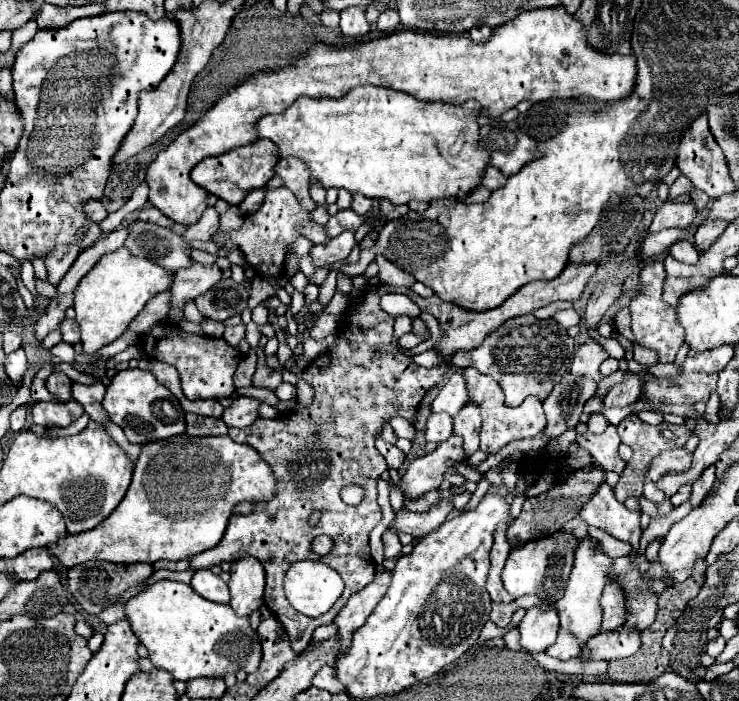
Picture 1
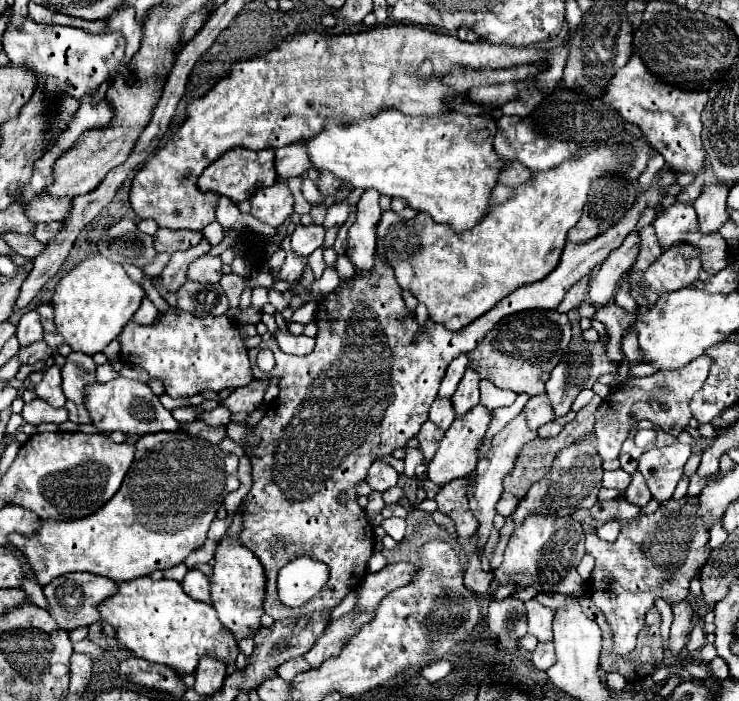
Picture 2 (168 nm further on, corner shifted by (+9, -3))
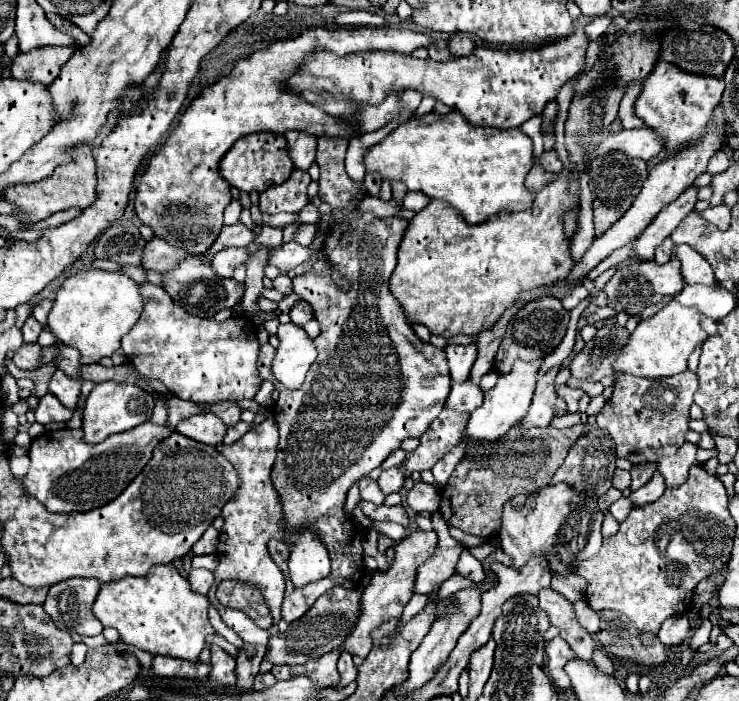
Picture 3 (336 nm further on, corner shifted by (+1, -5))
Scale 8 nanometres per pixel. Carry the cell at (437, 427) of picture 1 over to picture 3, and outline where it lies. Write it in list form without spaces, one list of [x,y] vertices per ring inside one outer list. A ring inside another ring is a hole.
[[[469,380],[463,384],[453,384],[451,394],[445,402],[445,408],[455,412],[471,414],[483,402],[483,392],[479,386],[473,386]]]

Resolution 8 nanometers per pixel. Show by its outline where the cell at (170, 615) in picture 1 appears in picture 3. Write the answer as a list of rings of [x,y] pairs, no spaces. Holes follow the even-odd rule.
[[[155,566],[143,578],[121,578],[101,586],[93,604],[95,616],[103,626],[111,626],[121,634],[125,644],[137,646],[151,654],[197,662],[199,652],[207,644],[207,636],[215,634],[207,618],[207,596],[191,592],[189,582],[175,566]]]

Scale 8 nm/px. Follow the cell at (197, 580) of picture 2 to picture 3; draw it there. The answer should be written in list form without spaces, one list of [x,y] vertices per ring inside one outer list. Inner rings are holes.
[[[199,568],[199,570],[191,570],[189,572],[189,584],[191,584],[191,590],[197,592],[197,594],[207,594],[211,584],[213,584],[213,572],[205,570],[205,568]]]

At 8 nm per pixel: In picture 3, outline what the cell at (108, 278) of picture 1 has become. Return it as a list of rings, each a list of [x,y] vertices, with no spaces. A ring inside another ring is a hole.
[[[87,268],[67,278],[57,292],[53,310],[49,312],[49,330],[61,344],[77,348],[83,364],[95,364],[103,356],[111,356],[121,346],[121,336],[127,334],[143,312],[139,286],[121,272]]]

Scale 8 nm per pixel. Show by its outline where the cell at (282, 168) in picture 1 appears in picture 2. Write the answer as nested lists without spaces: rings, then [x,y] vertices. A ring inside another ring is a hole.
[[[295,142],[283,148],[275,150],[275,168],[281,178],[291,178],[291,176],[303,176],[307,168],[311,166],[305,144]]]

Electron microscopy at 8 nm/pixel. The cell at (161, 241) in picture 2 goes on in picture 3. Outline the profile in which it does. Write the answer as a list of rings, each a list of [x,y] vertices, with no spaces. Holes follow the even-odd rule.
[[[155,236],[153,240],[147,242],[141,264],[147,270],[155,270],[155,272],[163,274],[163,272],[179,266],[179,262],[183,262],[183,258],[187,258],[187,256],[189,256],[187,250],[179,250],[179,248],[167,244],[165,238]]]

